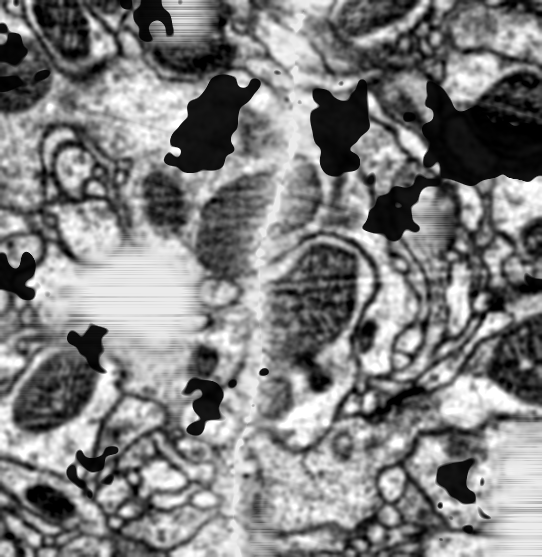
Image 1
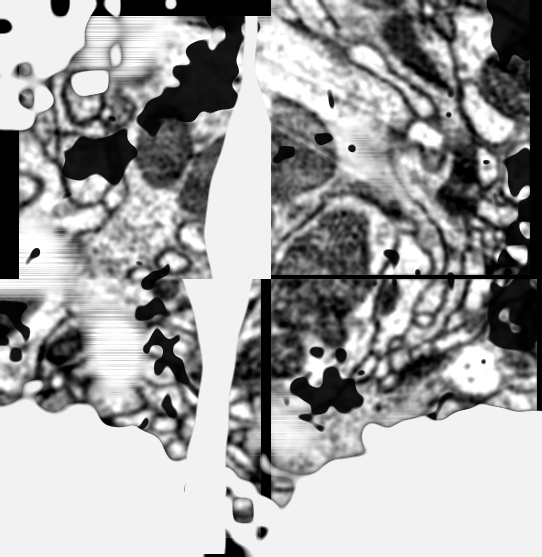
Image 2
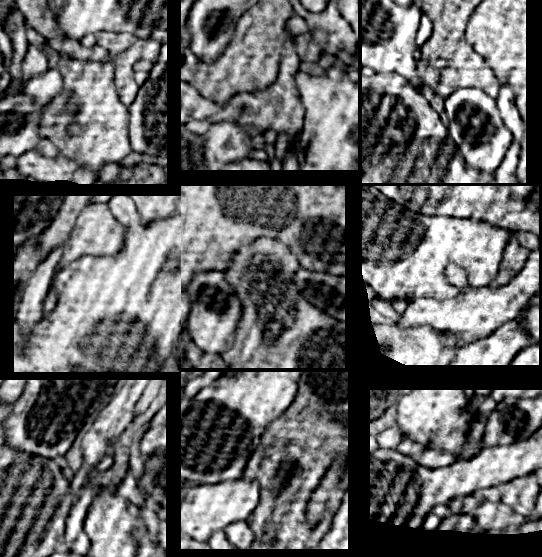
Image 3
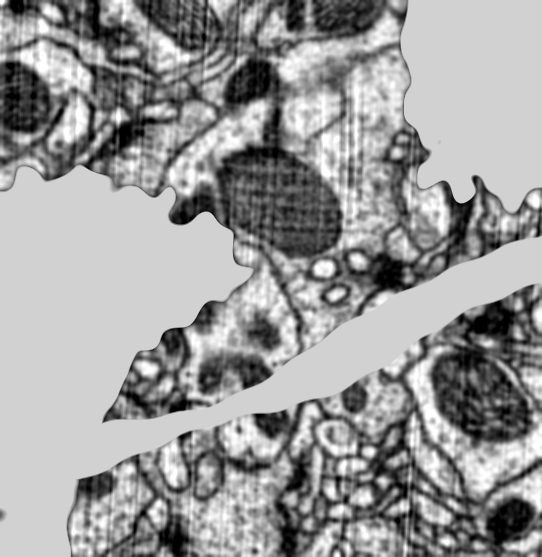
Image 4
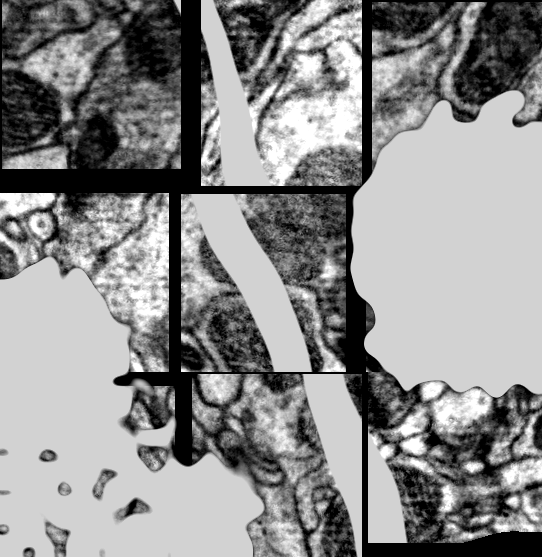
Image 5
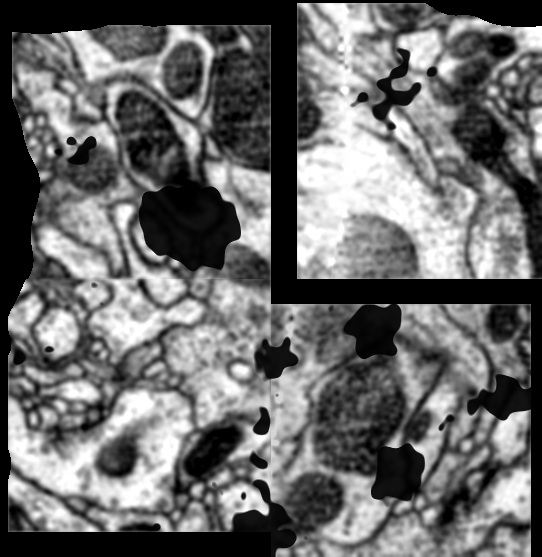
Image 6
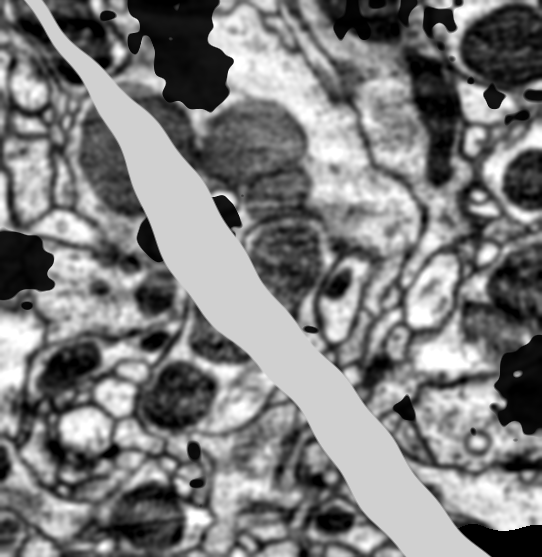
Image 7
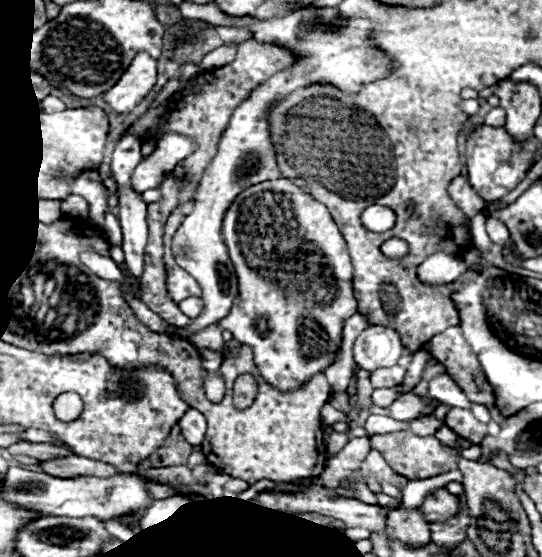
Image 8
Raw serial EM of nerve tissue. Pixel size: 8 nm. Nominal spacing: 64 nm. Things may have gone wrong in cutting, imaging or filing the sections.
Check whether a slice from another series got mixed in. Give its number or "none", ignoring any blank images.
none

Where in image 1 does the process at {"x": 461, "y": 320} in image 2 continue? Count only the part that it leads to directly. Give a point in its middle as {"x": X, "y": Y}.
{"x": 451, "y": 346}

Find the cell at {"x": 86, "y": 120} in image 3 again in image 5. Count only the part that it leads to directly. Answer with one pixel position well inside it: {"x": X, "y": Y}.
{"x": 269, "y": 533}

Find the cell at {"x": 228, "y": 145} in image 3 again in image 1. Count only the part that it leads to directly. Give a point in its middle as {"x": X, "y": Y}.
{"x": 196, "y": 451}

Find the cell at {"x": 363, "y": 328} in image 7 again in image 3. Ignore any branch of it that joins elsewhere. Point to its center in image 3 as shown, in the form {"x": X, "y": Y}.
{"x": 30, "y": 0}

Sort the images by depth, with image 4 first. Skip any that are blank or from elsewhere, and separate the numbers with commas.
4, 8, 1, 2, 6, 7, 5, 3

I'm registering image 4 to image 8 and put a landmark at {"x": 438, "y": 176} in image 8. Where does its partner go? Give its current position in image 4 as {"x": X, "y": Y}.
{"x": 381, "y": 224}

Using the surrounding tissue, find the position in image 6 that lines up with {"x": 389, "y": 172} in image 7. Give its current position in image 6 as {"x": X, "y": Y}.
{"x": 459, "y": 317}

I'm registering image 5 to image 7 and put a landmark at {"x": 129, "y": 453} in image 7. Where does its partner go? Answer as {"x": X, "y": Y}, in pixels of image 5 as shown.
{"x": 416, "y": 438}

